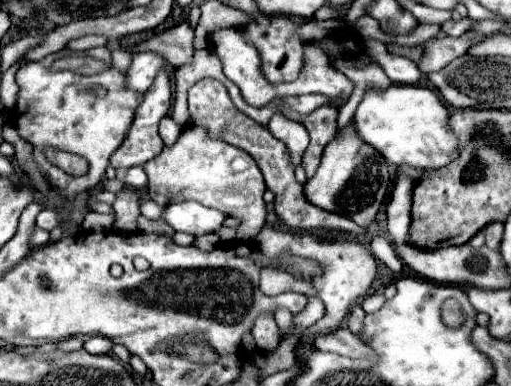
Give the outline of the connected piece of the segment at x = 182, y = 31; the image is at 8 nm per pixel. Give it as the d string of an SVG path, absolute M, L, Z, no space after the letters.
M182 22L136 46L136 52L146 52L146 50L164 56L174 68L190 64L194 56L194 30L190 28L188 22Z

